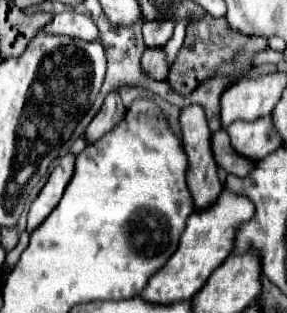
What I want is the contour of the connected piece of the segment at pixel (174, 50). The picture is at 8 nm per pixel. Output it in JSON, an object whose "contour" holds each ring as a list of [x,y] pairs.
{"contour":[[[177,21],[175,25],[175,31],[173,31],[173,37],[167,41],[167,45],[163,47],[163,53],[167,57],[167,63],[173,65],[179,49],[181,49],[181,43],[183,43],[183,37],[185,37],[185,27],[189,25],[189,21]]]}

